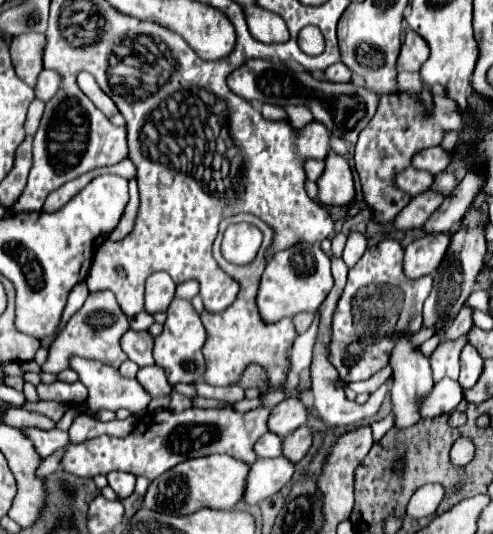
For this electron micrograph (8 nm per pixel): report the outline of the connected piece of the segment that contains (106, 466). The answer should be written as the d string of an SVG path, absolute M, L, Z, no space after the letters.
M190 407L182 413L174 413L174 411L146 413L138 419L136 427L124 437L100 435L94 439L86 439L82 443L72 443L68 431L60 431L60 429L50 429L50 431L24 429L24 433L32 439L36 451L42 457L50 457L54 451L64 449L60 465L66 473L78 477L96 477L96 475L108 475L110 471L126 471L132 475L144 475L152 481L186 459L214 455L214 453L226 453L248 465L254 463L256 453L252 447L260 439L260 435L268 431L266 419L268 419L268 409L264 407L246 413L238 413L232 409Z

